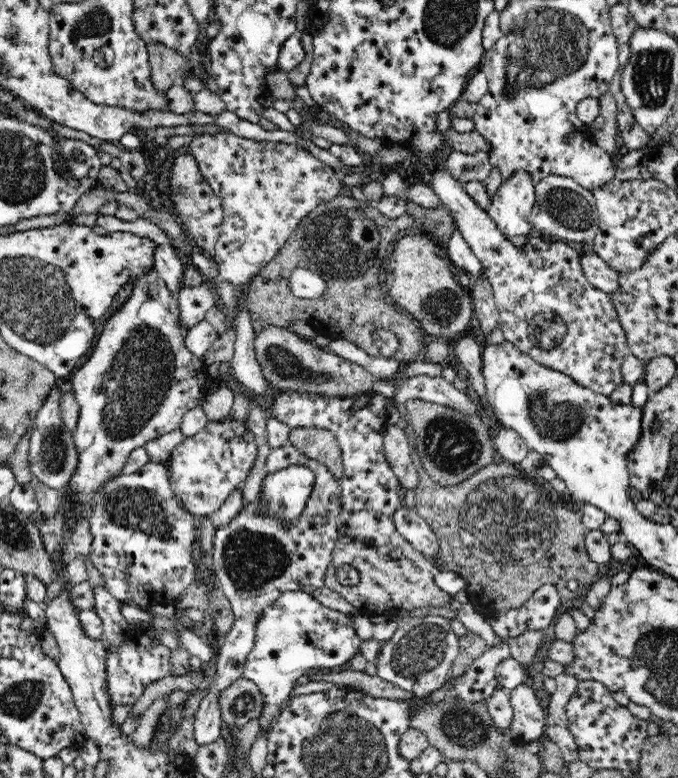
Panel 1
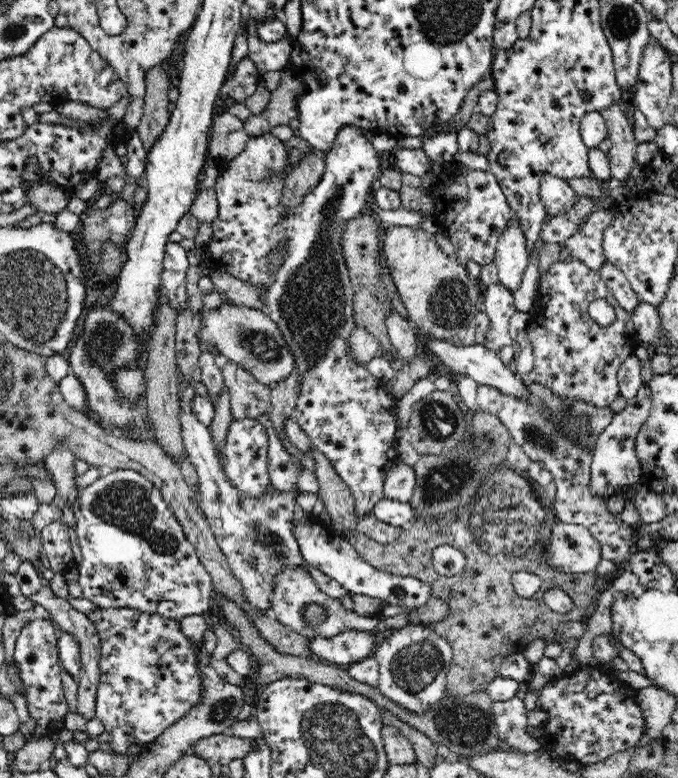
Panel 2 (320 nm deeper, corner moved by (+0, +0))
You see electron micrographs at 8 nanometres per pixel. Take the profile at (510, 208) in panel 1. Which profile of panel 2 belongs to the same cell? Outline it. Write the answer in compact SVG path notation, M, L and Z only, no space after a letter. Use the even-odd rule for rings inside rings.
M517 219L508 226L504 236L497 240L497 249L492 264L498 269L498 282L514 294L522 284L525 268L529 266L526 241Z

